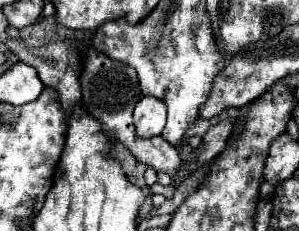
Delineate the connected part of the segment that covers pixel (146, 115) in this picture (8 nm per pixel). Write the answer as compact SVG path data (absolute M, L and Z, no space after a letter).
M143 96L133 110L133 122L135 122L137 136L139 138L159 136L161 130L165 128L165 118L167 118L165 104L153 96Z

